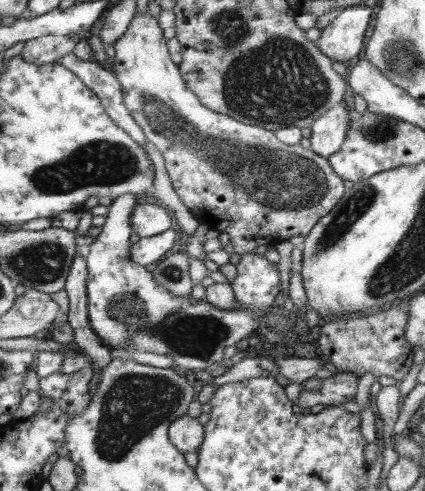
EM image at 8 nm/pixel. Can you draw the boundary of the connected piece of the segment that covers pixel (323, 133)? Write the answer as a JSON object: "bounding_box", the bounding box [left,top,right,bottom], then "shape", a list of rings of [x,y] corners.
{"bounding_box":[309,96,350,158],"shape":[[[349,96],[311,124],[312,134],[309,139],[312,151],[316,154],[328,158],[338,152],[338,148],[344,144],[350,126],[350,104]]]}

